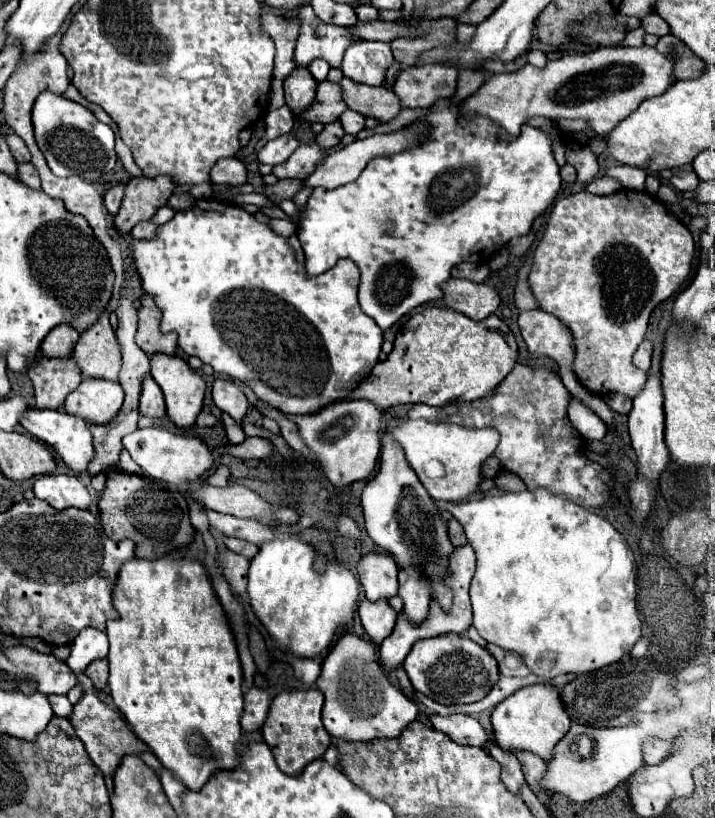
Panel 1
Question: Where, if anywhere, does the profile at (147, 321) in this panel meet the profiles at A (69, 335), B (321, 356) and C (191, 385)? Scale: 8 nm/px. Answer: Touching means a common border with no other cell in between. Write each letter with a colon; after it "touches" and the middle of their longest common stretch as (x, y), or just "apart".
A: apart
B: touches (161, 319)
C: touches (162, 352)

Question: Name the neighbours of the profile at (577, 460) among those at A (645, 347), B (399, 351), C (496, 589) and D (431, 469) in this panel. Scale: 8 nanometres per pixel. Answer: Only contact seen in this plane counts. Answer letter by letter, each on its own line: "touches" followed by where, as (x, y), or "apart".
A: apart
B: touches (466, 400)
C: touches (564, 497)
D: touches (462, 425)

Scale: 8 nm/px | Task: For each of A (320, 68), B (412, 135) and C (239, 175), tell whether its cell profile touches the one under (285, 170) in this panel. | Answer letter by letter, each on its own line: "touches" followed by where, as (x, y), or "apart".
A: apart
B: touches (314, 167)
C: apart

